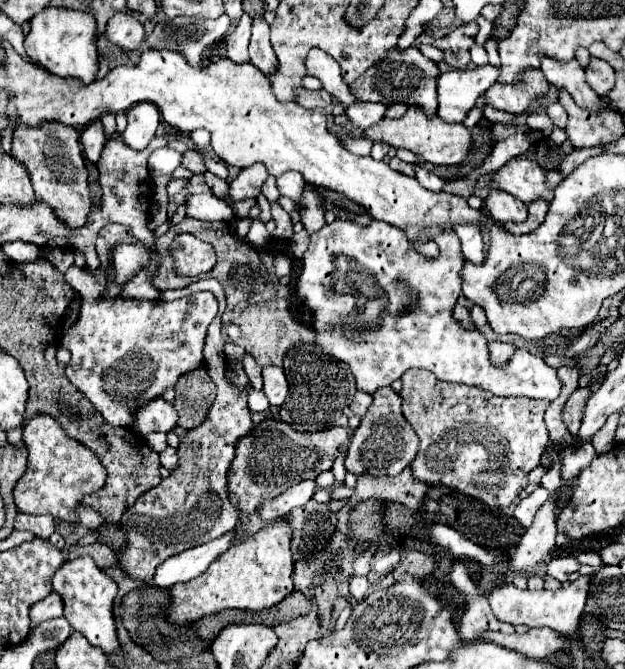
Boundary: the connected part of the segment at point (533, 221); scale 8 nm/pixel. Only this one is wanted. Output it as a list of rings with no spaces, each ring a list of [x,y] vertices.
[[[537,200],[537,202],[531,202],[529,204],[529,218],[521,224],[505,224],[503,228],[507,228],[507,232],[519,236],[519,234],[529,234],[531,230],[535,230],[543,220],[545,220],[545,214],[547,214],[547,202],[543,200]]]

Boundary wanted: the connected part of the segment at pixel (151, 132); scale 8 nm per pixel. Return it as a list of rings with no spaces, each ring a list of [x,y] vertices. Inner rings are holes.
[[[141,102],[127,112],[127,130],[123,132],[125,144],[131,150],[145,150],[155,138],[155,130],[161,122],[159,110],[155,104]]]

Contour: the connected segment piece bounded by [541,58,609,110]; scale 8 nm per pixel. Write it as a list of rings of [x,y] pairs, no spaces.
[[[543,58],[541,70],[553,86],[567,90],[579,108],[585,108],[585,110],[605,110],[605,108],[609,108],[609,104],[599,94],[595,94],[591,90],[591,86],[585,80],[585,72],[577,64],[577,60],[561,64],[553,58]]]

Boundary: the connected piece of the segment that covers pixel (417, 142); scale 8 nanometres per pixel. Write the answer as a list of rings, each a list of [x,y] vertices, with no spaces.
[[[409,106],[407,114],[399,120],[383,118],[379,124],[367,128],[361,134],[361,138],[369,138],[371,142],[383,142],[389,144],[391,148],[407,148],[413,154],[421,156],[425,162],[445,164],[445,166],[461,164],[469,156],[469,148],[471,148],[471,132],[463,124],[447,124],[439,116],[427,118],[415,106]]]

